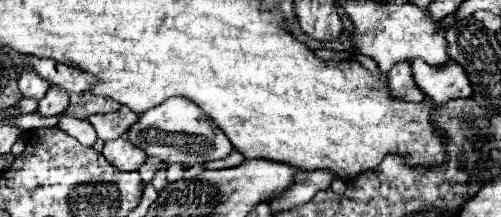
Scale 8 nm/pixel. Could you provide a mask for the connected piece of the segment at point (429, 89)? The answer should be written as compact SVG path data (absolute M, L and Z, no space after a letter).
M411 62L413 80L417 88L437 106L453 100L453 98L469 98L471 86L469 78L465 78L465 70L461 66L453 64L449 70L433 70L427 62Z

